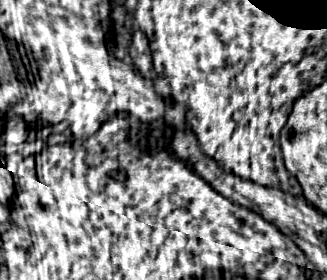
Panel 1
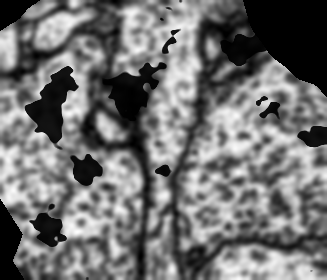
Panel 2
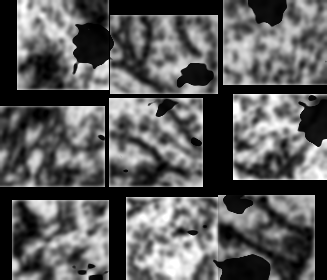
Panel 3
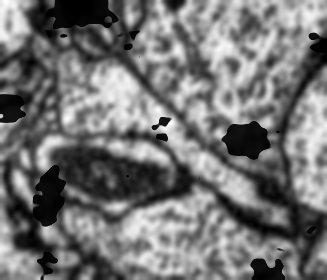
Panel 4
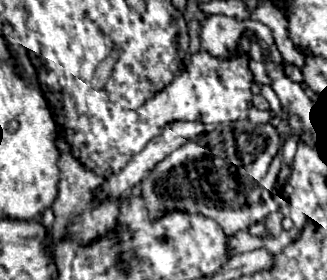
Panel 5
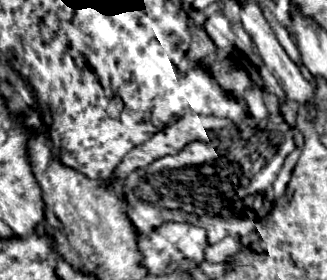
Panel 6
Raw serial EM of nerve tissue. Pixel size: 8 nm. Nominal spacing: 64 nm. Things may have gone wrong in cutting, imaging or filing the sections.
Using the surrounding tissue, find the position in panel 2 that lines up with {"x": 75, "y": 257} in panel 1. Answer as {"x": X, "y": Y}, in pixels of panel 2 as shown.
{"x": 25, "y": 125}

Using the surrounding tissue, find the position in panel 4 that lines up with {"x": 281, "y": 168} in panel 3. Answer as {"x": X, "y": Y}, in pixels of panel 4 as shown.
{"x": 278, "y": 169}

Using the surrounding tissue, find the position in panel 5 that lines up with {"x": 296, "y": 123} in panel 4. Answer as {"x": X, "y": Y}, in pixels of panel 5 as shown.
{"x": 50, "y": 129}

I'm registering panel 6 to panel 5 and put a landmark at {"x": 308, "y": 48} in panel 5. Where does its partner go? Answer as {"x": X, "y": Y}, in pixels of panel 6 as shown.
{"x": 308, "y": 26}

